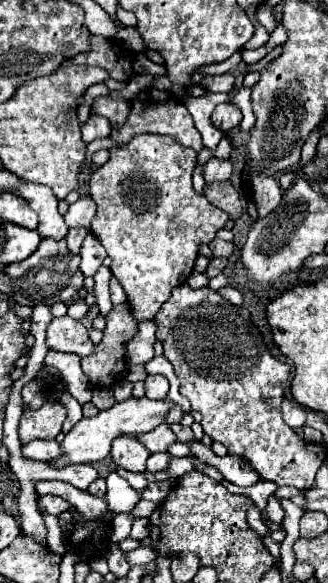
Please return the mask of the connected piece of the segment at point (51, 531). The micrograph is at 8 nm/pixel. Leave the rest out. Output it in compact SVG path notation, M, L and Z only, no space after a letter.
M41 512L45 526L48 530L47 533L47 546L56 554L64 555L66 552L66 548L63 545L62 539L64 538L64 534L61 530L61 526L59 524L58 518L56 516L50 515L46 512Z

